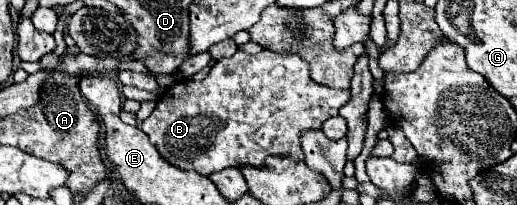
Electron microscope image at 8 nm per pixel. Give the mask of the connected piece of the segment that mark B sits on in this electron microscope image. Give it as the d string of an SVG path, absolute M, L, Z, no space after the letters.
M264 49L258 55L236 51L232 57L216 61L206 79L184 79L174 83L140 127L168 163L174 163L180 169L194 169L200 175L210 175L222 167L262 167L266 155L290 155L294 161L302 161L300 131L320 129L322 121L338 115L338 109L348 101L350 89L332 89L314 83L310 79L310 67L298 55L270 49Z

